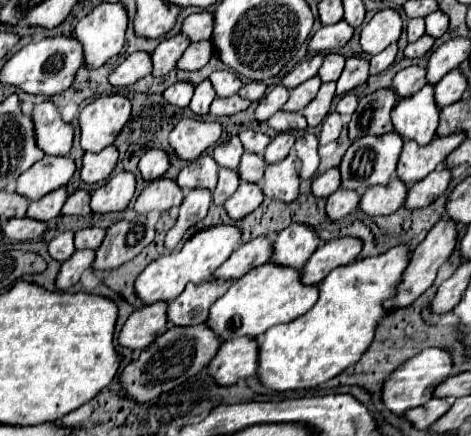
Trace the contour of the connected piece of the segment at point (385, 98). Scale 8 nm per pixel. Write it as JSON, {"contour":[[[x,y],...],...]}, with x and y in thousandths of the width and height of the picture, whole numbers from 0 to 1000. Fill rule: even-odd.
{"contour":[[[830,200],[766,222],[758,255],[741,278],[741,314],[754,323],[771,310],[813,310],[834,300],[830,250],[843,227],[847,222]]]}

